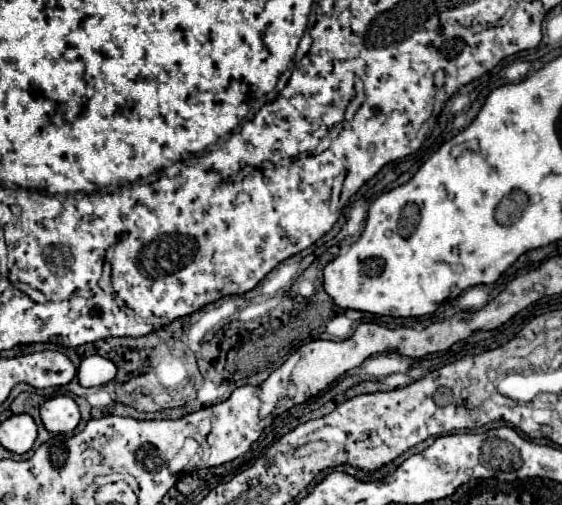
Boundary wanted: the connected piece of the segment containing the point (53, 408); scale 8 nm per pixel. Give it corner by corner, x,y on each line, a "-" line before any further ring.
70,396
48,398
40,406
40,416
42,416
42,422
44,422
46,430
56,432
56,434
68,434
80,422
78,404

